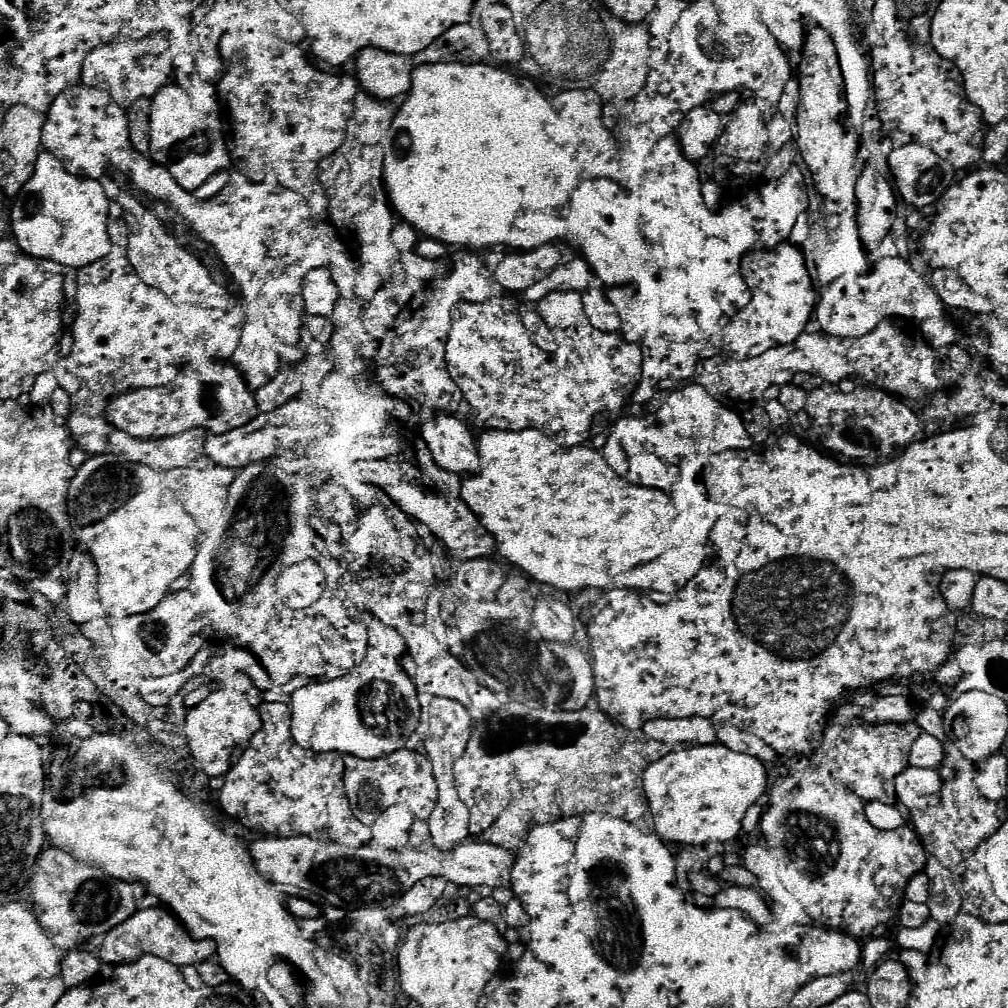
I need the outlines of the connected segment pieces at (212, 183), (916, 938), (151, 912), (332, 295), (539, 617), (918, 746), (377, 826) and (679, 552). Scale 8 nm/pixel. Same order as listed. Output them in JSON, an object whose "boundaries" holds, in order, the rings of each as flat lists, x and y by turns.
{"boundaries":[[[219,172,219,174,211,176,211,178,195,192,195,196,201,198,201,200,213,198,213,196,217,196,217,192,221,192,221,188,225,188,227,182,229,182,229,174,227,174,227,172]],[[925,920,921,926,917,928,899,928,895,936,895,943,899,949,913,949,929,955,932,945,940,926,933,920]],[[157,906,157,908,137,910,133,916,129,916,129,920,123,920,117,928,113,928,113,932,107,934,107,938,105,938,103,946,101,946,101,954,99,954,101,960,105,960,105,962,117,962,117,960,111,958,115,954,111,950,111,940,117,940,123,934,135,936,139,940,141,952,151,952,151,954,155,954,155,956,159,956,163,960,169,960,171,964,177,964,177,966,187,966,187,964,201,962,213,954,216,949,213,940,191,940,191,937,187,934,183,926,163,906]],[[325,268,311,270,303,280,303,300,309,314,331,316,333,302,339,296,339,290]],[[539,598,531,608,531,622,547,640,567,642,575,634,573,612,555,598]],[[919,728,917,738,909,750,909,764,911,766,935,766,941,758,941,742,929,736,923,728]],[[387,806,377,820,371,824,373,832,373,842,381,848,391,848,391,846,405,846,407,844,407,834,409,826,413,822,413,814,407,808,401,806]],[[697,506,691,510,681,512,669,530,669,538,671,538,671,546,665,550,665,554,661,554,655,562,637,566,629,572,627,576,627,586,629,588,639,588,639,590,657,590,657,592,665,592,665,594,677,594,691,576,697,574,697,570,701,568,703,556,705,556,705,542,709,538,709,532,715,524,715,514,713,520,709,518,709,510,705,506]]]}

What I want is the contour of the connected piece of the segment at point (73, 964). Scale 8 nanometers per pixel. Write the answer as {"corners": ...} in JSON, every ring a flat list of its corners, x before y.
{"corners":[[70,950,61,962,61,976,65,980,65,986,73,986,83,980,89,980,99,972,100,966,101,960,91,952]]}

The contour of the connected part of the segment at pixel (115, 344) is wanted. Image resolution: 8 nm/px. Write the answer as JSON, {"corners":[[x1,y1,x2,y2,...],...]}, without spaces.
{"corners":[[119,236,113,240,113,250,109,256,77,268,77,284,79,284,77,300,75,300,77,316,75,316,75,322,71,324,75,346,67,358,57,360,53,366,59,386,63,386,71,398,69,428,73,432,73,440,91,454,99,454,99,452,123,454,127,456,127,460,145,464,155,472,167,472,173,468,183,468,183,466,191,466,197,470,213,466,213,462,203,454,203,448,201,448,201,440,205,434,203,428,193,428,183,434,175,434,161,440,141,440,141,438,121,432,119,428,115,428,103,418,105,400,111,396,111,392,131,390,139,386,169,384,174,380,174,375,171,375,172,369,175,372,179,366,205,362,209,358,231,358,241,336,241,322,229,310,205,308,201,304,173,304,159,288,143,284,137,278,131,264,127,262,125,250,127,250,127,238]]}

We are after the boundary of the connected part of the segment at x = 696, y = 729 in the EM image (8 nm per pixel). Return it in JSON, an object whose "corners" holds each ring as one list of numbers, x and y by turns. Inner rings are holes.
{"corners":[[681,716,681,718,653,718,643,726,645,734,669,744,679,742,711,742,715,738,715,726,703,716]]}

